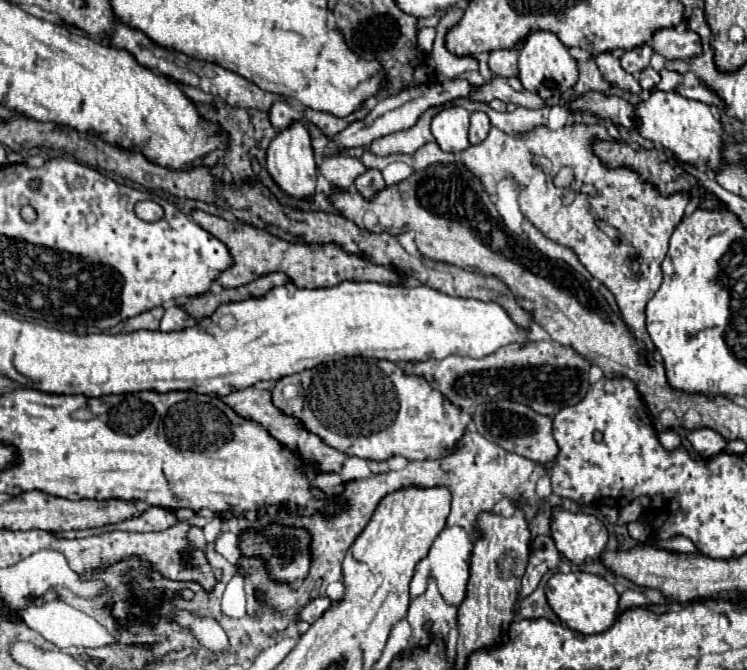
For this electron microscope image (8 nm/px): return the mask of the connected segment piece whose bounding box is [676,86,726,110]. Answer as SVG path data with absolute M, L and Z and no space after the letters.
M678 86L676 92L680 92L680 94L686 96L686 98L700 100L700 102L704 102L704 104L708 104L708 106L718 106L720 110L726 110L726 102L724 102L718 94L714 94L712 90L708 90L708 88L704 88L704 86L694 86L694 88Z

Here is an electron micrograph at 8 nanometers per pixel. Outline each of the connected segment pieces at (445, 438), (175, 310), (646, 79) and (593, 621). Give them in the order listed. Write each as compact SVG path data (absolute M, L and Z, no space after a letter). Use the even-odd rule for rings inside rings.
M360 356L320 364L318 370L314 368L302 374L284 376L272 390L272 400L284 414L294 414L310 432L318 434L328 446L348 456L368 460L388 460L392 456L404 456L408 460L438 460L438 456L446 456L446 452L460 446L460 440L468 430L468 424L472 422L470 414L450 404L450 400L446 400L438 390L430 388L430 384L426 384L422 376L410 376L400 364L388 360L370 360ZM390 382L398 382L398 392L390 392ZM286 384L296 386L298 394L294 398L282 396L282 388Z
M170 306L164 312L164 318L160 322L160 330L162 332L172 332L172 330L184 330L194 326L196 320L182 308L182 306Z
M648 66L646 70L642 70L642 72L640 72L638 82L640 82L642 90L652 90L652 88L660 82L660 74L658 74L654 68L650 68L650 66Z
M580 570L568 574L554 572L546 582L546 598L554 614L560 618L560 622L580 634L604 632L614 624L618 616L618 598L620 598L618 592L610 582L606 582L602 576L596 574Z

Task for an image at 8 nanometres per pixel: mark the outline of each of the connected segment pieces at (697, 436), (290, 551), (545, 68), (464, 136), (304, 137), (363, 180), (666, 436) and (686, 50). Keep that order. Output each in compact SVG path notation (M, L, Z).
M698 428L698 430L688 432L688 440L690 440L692 448L702 458L710 458L714 454L720 454L726 448L726 440L722 436L718 436L718 432L714 432L710 428Z
M270 526L260 536L250 530L240 536L240 550L246 556L264 556L266 566L274 580L294 584L304 580L310 568L310 534L302 528L284 528L284 526Z
M532 32L518 54L518 78L526 90L542 96L544 100L558 100L570 88L574 88L578 80L578 66L576 60L570 56L568 48L552 32Z
M446 106L432 118L430 130L442 150L462 152L470 144L468 126L470 126L470 112L466 108Z
M296 122L284 132L278 132L278 136L272 140L268 148L268 158L266 158L266 170L272 176L272 180L292 198L298 200L312 200L314 198L314 188L316 188L316 162L314 162L314 152L310 144L310 134L308 130Z
M366 170L362 176L356 178L354 186L366 200L372 200L374 194L378 194L380 190L386 188L386 184L382 180L382 174L378 170Z
M666 430L666 432L660 432L660 434L658 434L658 440L660 440L662 448L666 448L668 452L676 450L676 446L680 444L680 438L678 438L678 436L676 436L676 432L672 432L672 430Z
M676 28L668 30L658 30L652 40L652 48L662 54L666 60L676 60L676 58L692 58L702 54L702 44L700 36L696 32L684 30L678 32Z

